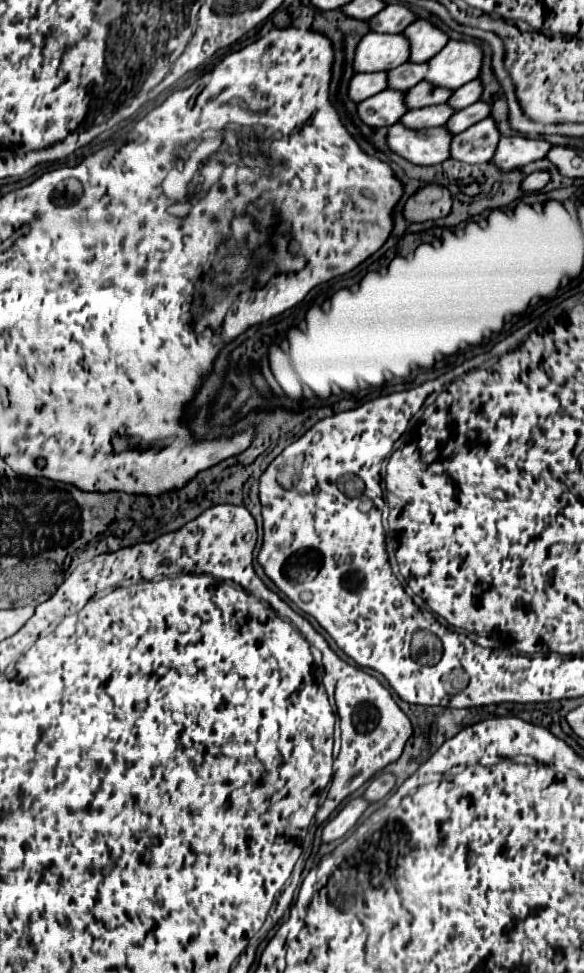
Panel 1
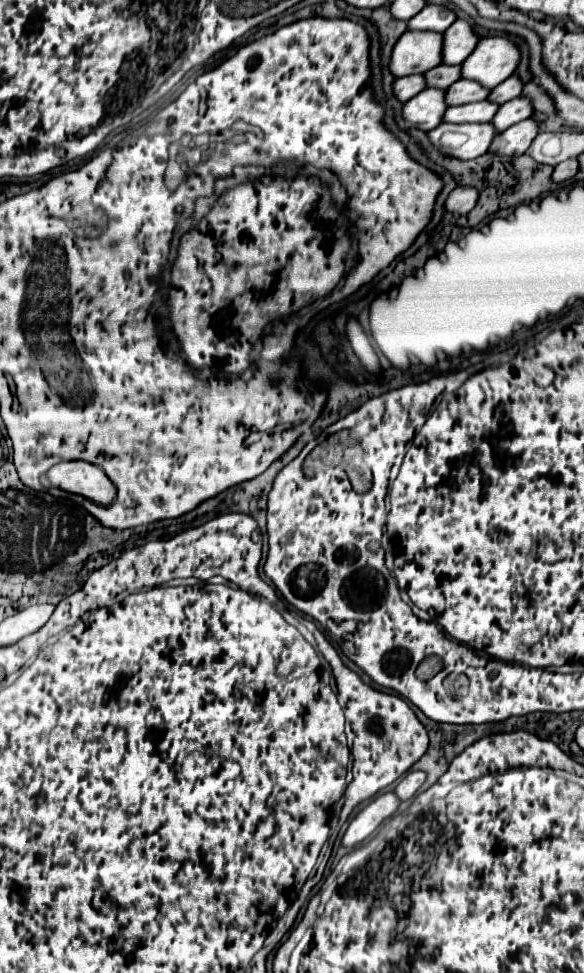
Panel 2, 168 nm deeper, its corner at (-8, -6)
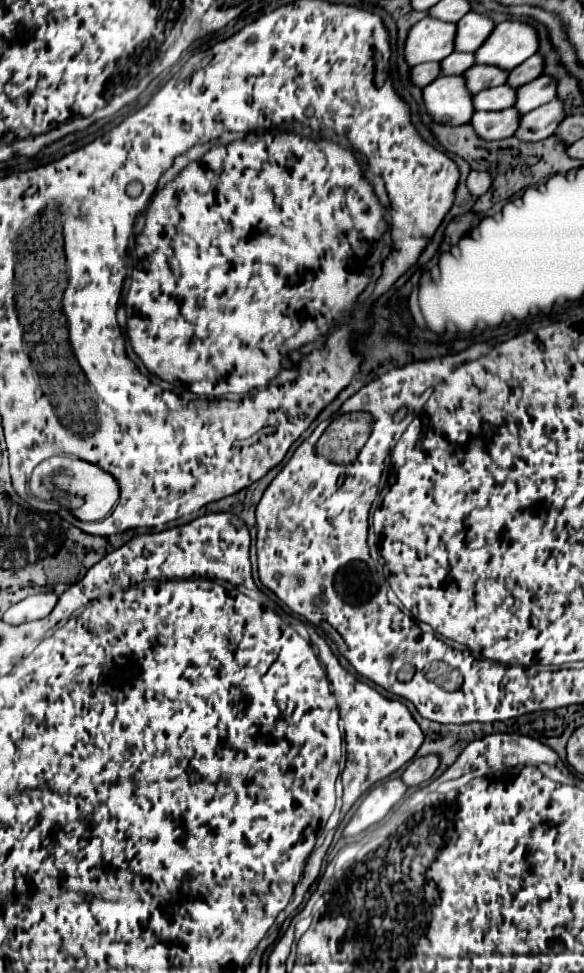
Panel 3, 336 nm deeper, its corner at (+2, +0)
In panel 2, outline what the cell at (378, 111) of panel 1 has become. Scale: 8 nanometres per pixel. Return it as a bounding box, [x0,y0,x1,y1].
[401,88,445,130]

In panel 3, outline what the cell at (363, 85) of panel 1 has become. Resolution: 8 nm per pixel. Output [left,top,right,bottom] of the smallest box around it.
[411,62,441,88]

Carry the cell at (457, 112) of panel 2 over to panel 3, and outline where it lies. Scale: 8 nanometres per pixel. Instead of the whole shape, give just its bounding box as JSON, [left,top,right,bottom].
[473,86,515,110]

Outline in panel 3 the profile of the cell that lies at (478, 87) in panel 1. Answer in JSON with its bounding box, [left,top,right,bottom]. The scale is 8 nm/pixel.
[509,54,545,86]

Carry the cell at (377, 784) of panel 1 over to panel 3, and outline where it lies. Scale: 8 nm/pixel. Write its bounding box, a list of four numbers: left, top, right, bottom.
[403,754,439,786]

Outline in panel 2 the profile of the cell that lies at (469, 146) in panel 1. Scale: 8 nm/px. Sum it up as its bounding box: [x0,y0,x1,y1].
[489,120,537,156]

